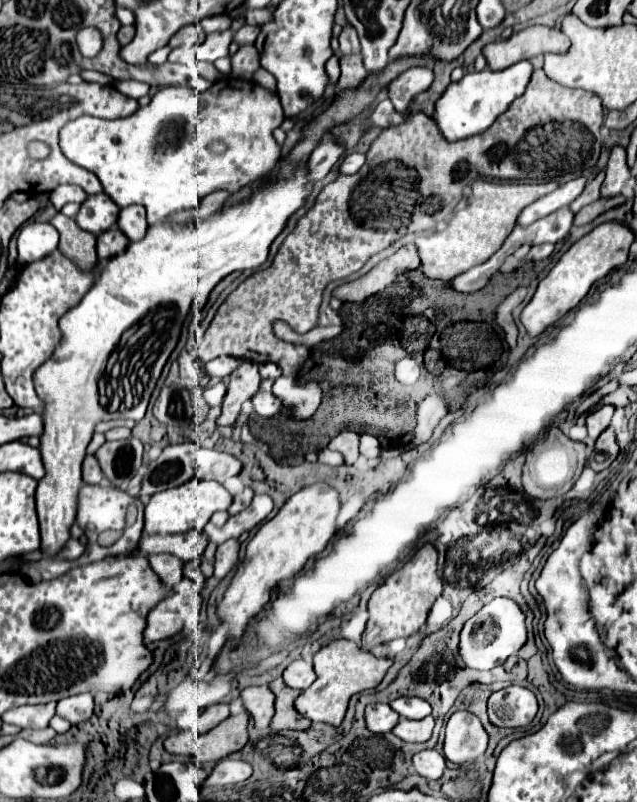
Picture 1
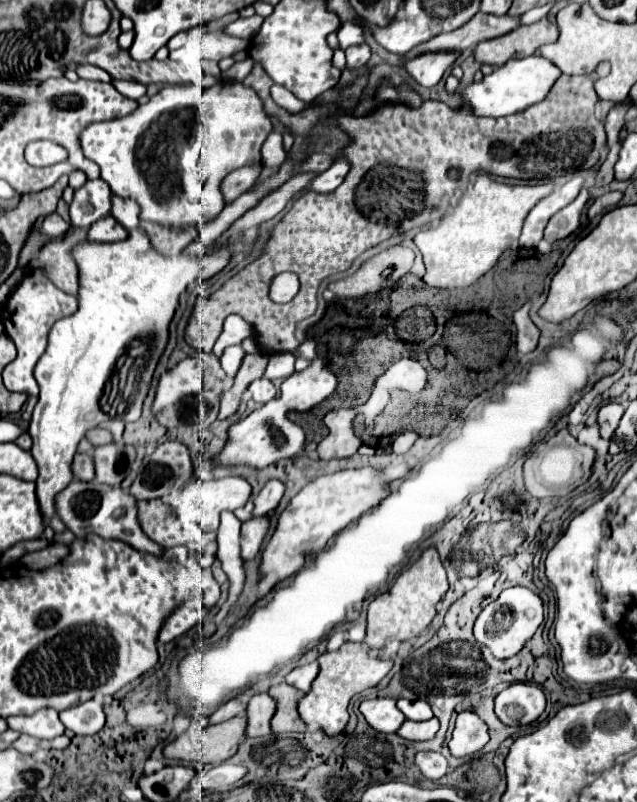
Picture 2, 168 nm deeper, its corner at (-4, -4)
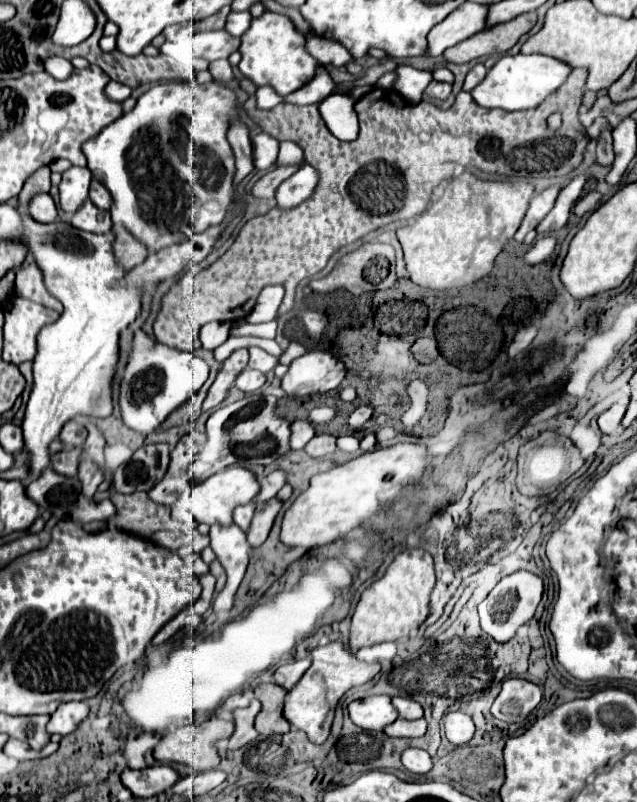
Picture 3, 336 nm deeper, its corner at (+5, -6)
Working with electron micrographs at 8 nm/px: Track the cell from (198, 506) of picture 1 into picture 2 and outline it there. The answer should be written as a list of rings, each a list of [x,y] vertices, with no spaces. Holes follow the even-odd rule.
[[[223,477],[223,479],[193,479],[177,499],[171,501],[173,515],[185,523],[197,523],[205,531],[217,531],[219,527],[219,513],[229,509],[235,511],[237,507],[243,507],[251,497],[251,485],[241,477]]]

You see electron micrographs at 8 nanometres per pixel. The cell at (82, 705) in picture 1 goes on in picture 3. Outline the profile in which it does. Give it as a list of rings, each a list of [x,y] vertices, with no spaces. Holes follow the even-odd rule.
[[[68,701],[56,709],[56,713],[50,715],[48,721],[48,733],[60,733],[68,735],[72,733],[82,719],[88,715],[88,705],[86,701]]]

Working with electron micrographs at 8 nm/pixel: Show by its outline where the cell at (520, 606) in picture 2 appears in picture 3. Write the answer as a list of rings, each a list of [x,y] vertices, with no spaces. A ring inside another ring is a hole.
[[[526,569],[514,571],[510,575],[506,575],[492,591],[490,595],[478,605],[478,615],[480,615],[480,623],[484,633],[488,633],[492,639],[496,639],[498,643],[506,643],[508,639],[514,637],[514,633],[518,631],[520,625],[524,625],[528,619],[532,619],[540,599],[542,599],[542,579]]]

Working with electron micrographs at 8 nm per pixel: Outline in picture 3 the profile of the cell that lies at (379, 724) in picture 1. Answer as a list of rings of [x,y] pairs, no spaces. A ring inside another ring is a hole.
[[[374,695],[348,705],[350,719],[368,731],[382,731],[386,725],[398,719],[398,713],[388,695]]]

